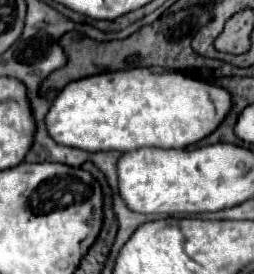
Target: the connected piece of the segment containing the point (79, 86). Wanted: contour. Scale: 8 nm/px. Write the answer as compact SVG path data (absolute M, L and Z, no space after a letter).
M136 67L128 71L92 75L92 77L68 83L52 101L44 117L44 123L46 123L48 135L58 145L84 149L88 153L98 153L98 151L126 153L126 151L136 151L142 147L180 149L210 135L220 125L220 121L226 117L230 105L232 105L230 93L222 87L196 81L172 69Z

